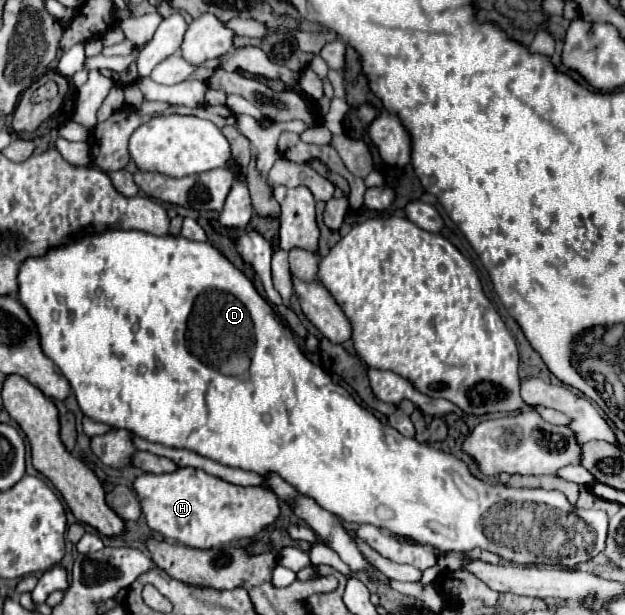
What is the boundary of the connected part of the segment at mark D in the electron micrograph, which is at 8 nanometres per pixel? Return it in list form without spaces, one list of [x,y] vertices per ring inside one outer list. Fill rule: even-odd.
[[[104,230],[104,232],[78,232],[72,234],[72,240],[60,246],[52,246],[46,250],[46,254],[38,258],[26,258],[20,264],[18,270],[18,302],[26,308],[28,316],[36,324],[42,352],[54,360],[60,368],[60,372],[70,382],[72,392],[76,394],[76,400],[82,408],[82,412],[96,420],[104,422],[112,428],[124,428],[128,432],[134,432],[136,436],[158,442],[170,448],[186,448],[194,450],[200,456],[212,458],[220,464],[244,468],[250,472],[256,472],[260,476],[276,474],[282,480],[286,480],[294,490],[300,494],[312,498],[316,504],[320,504],[324,510],[340,516],[346,522],[356,524],[374,524],[378,528],[386,528],[392,534],[400,534],[412,540],[418,540],[420,544],[440,548],[442,552],[470,552],[474,548],[484,548],[500,558],[514,562],[514,564],[552,564],[552,566],[564,566],[574,568],[580,562],[590,560],[598,552],[604,550],[606,540],[606,528],[608,528],[608,516],[600,510],[578,510],[572,506],[562,492],[548,492],[548,490],[514,490],[502,484],[490,486],[478,478],[474,478],[464,462],[454,458],[452,454],[444,454],[442,450],[434,450],[428,444],[420,444],[414,438],[402,436],[396,428],[384,426],[370,410],[356,404],[356,400],[350,396],[348,390],[332,382],[329,372],[320,364],[312,364],[302,350],[298,348],[294,334],[288,330],[288,326],[282,324],[274,308],[258,294],[254,284],[246,278],[244,272],[240,272],[222,252],[218,252],[210,242],[204,242],[204,252],[200,252],[200,242],[192,242],[184,236],[152,236],[146,232],[136,230]],[[502,504],[504,508],[504,520],[488,526],[486,520],[482,520],[488,510],[494,512],[494,506]],[[494,530],[500,530],[500,540],[496,542]]]

